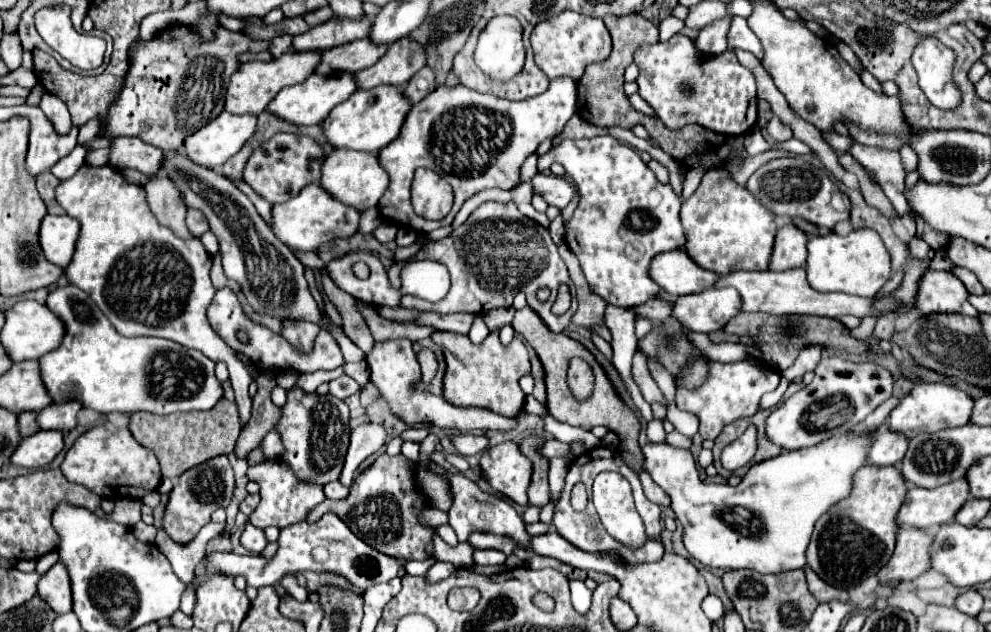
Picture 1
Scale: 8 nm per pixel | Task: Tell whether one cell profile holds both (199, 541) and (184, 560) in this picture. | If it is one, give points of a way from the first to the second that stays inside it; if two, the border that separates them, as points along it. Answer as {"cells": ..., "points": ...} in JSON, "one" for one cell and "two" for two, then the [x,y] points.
{"cells":"one","points":[[192,551]]}

